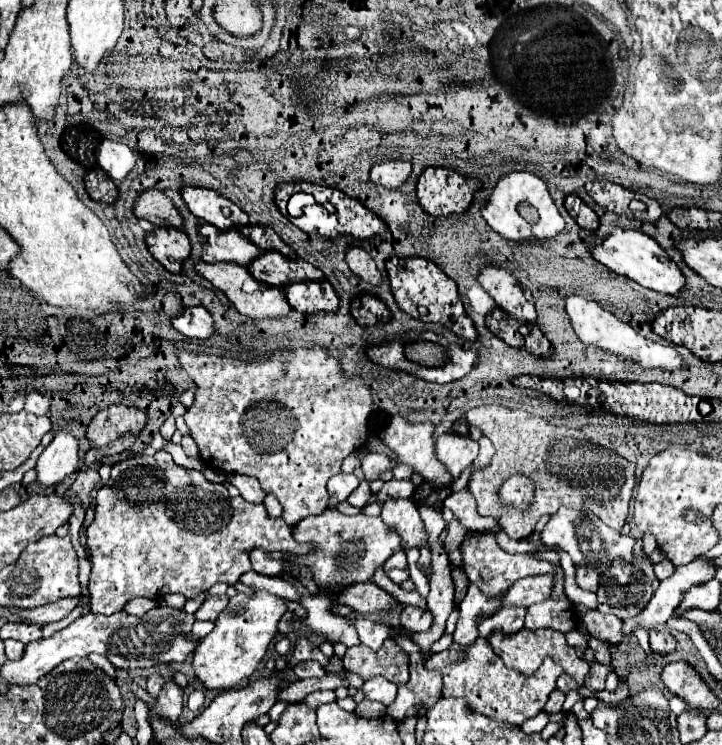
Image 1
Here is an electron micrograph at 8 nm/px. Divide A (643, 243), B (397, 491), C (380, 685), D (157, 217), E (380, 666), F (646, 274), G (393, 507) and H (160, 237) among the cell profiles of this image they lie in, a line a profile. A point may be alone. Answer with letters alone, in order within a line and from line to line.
A F
B
C
D
E
G
H

